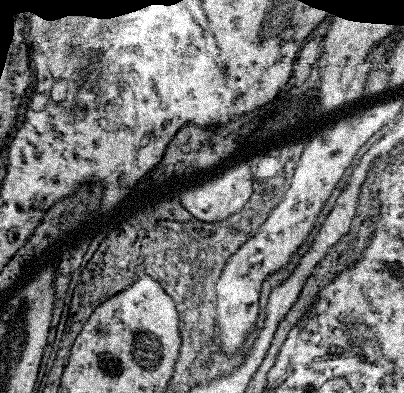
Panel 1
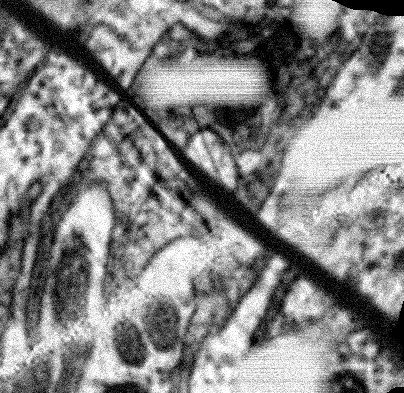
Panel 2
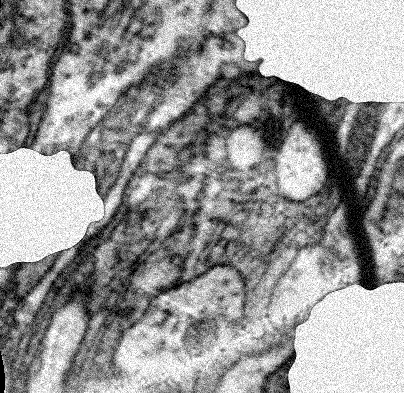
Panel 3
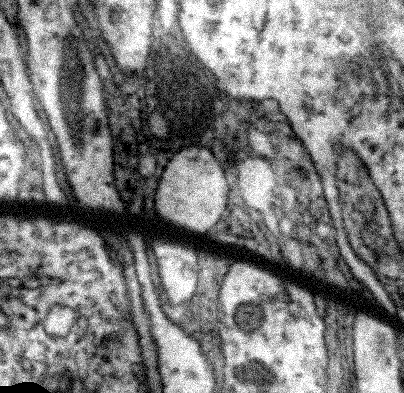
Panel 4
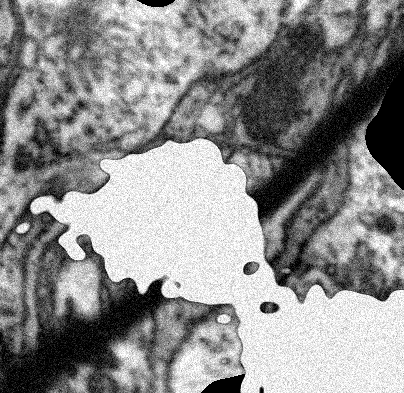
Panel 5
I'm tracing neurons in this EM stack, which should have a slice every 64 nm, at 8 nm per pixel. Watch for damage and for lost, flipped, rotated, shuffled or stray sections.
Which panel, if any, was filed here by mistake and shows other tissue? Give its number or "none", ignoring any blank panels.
none

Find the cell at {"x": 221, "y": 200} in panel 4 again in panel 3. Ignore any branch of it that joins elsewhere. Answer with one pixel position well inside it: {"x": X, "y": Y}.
{"x": 303, "y": 163}

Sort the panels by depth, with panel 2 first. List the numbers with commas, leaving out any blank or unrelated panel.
2, 5, 1, 4, 3

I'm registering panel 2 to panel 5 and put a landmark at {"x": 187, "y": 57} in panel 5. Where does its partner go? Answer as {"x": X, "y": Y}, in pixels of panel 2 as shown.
{"x": 154, "y": 22}

